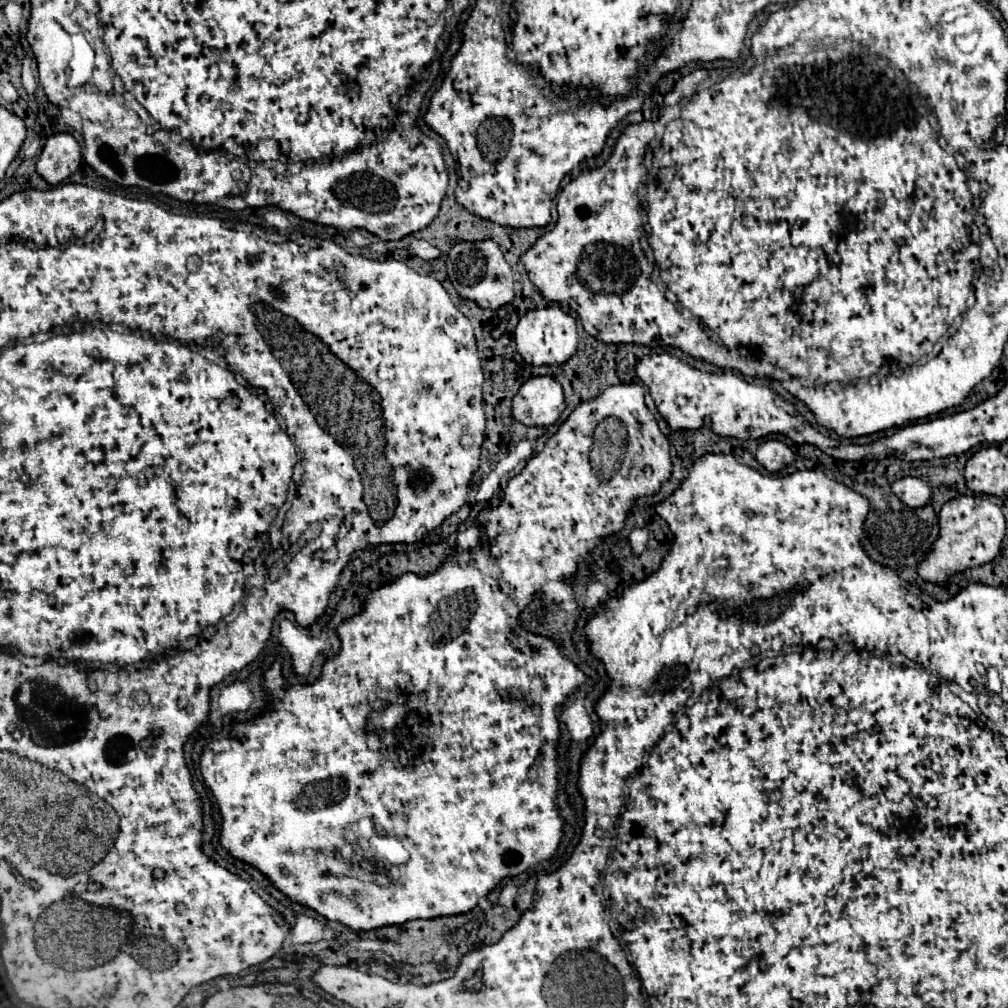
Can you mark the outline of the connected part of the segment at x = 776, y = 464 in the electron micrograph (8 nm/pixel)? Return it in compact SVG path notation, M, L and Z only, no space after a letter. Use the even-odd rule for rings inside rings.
M764 441L760 443L756 453L758 463L770 473L780 471L782 467L788 467L790 463L794 463L794 457L796 457L794 451L782 441Z

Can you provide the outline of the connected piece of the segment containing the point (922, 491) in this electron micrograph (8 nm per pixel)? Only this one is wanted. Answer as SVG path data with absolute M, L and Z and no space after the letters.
M902 477L892 483L892 491L908 507L924 507L932 497L932 487L918 477Z

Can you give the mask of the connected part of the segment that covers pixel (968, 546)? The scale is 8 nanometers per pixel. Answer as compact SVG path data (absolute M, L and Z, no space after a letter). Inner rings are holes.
M958 495L944 503L940 511L940 537L932 553L920 565L920 575L930 583L944 583L950 575L968 567L978 567L992 561L1000 553L1006 533L1006 520L1000 509L986 495Z

